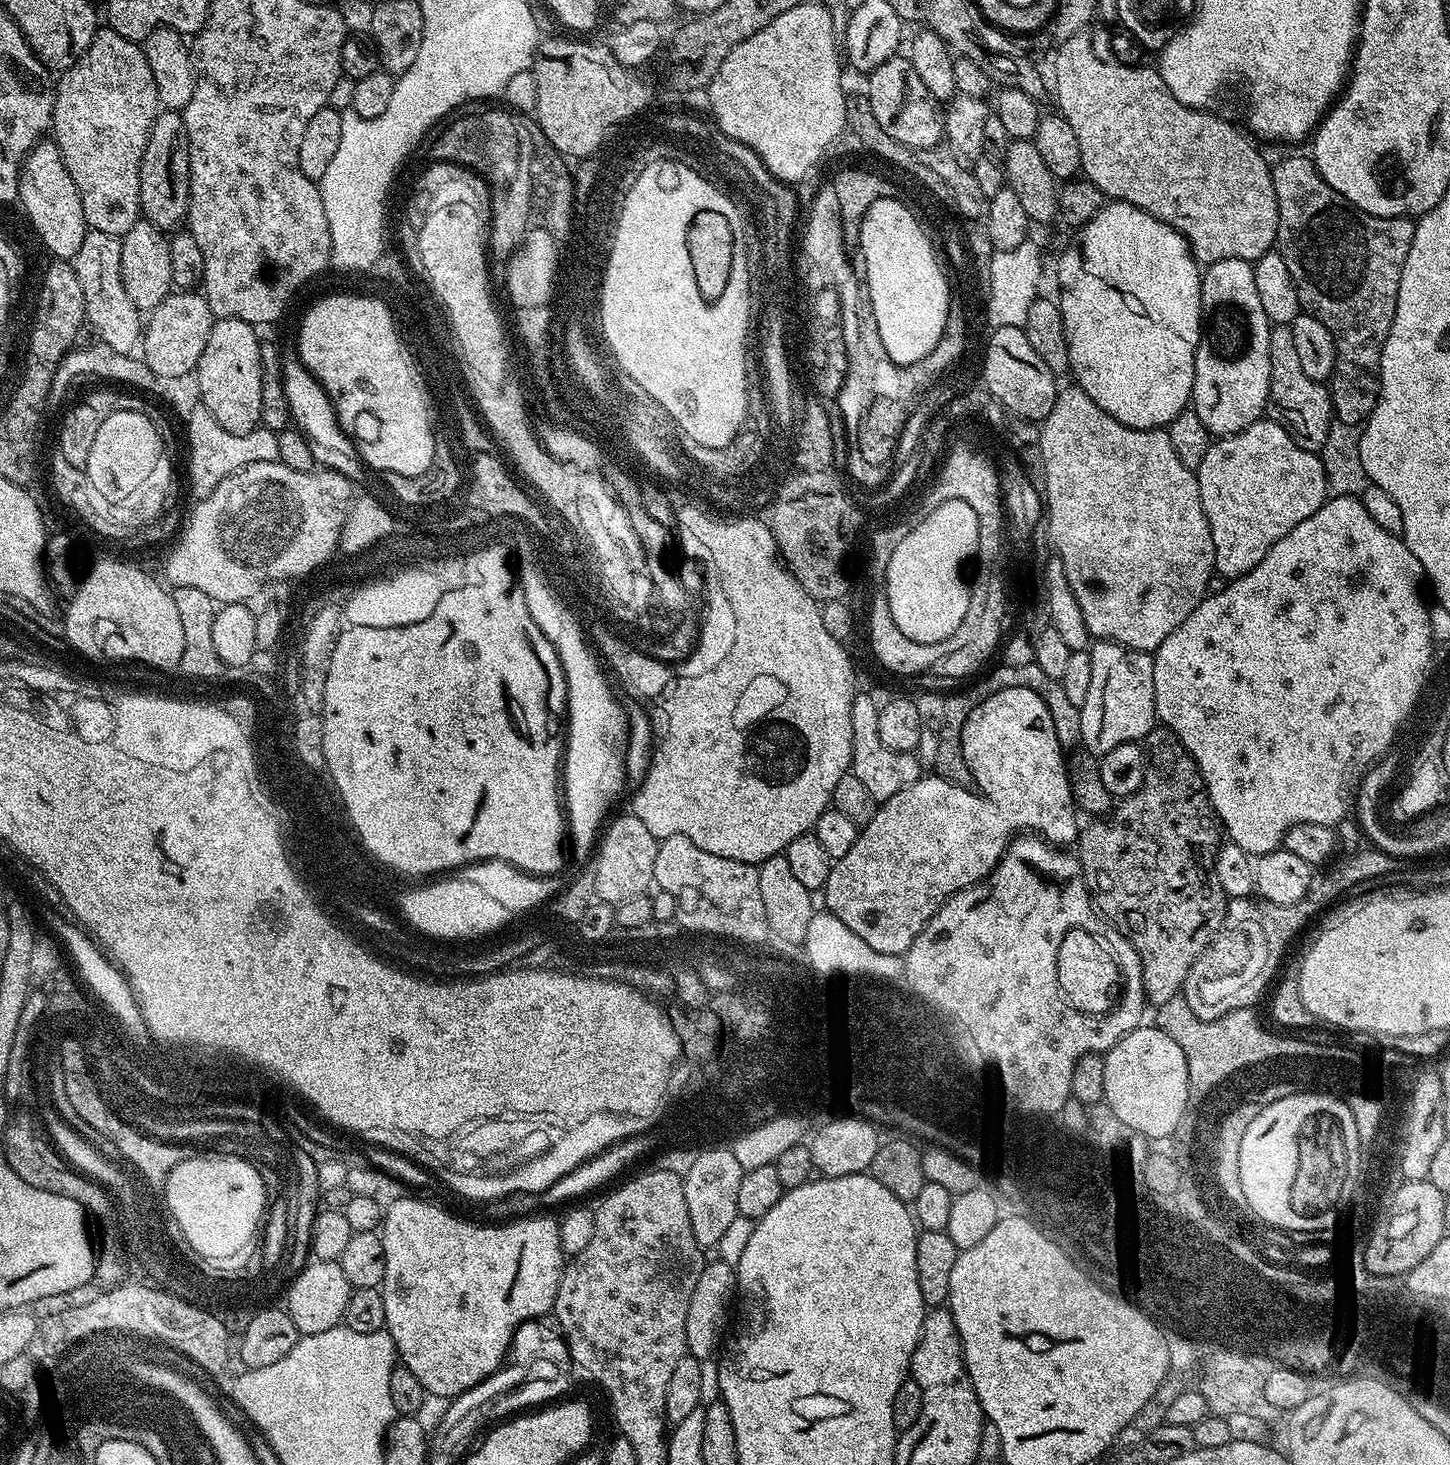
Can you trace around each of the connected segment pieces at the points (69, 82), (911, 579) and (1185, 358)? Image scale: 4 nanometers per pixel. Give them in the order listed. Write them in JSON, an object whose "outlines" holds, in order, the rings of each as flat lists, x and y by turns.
{"outlines":[[[104,26,96,33,96,37,90,42,90,46,76,59,74,66,70,66,64,72,59,73,60,85,55,85,54,99,52,102,52,126,51,135,54,137,58,150,62,154,62,162,66,162,66,170,70,170,70,178,74,178,74,186,78,186,78,194,82,198,82,210,84,211,84,223,91,231,122,237,141,219,140,210,140,167,142,166,142,154,146,150,146,138,150,138,150,126,156,121,162,105,158,98,158,86,154,82,154,74,150,74,150,62,146,62,146,54,143,47,137,41,122,38,113,28]],[[948,501,932,512,919,517,917,524,913,523,909,533,892,554,887,570,885,570,885,586,883,595,888,597,890,614,894,626,910,638,913,645,923,646,937,644,954,634,958,626,962,626,962,618,966,618,970,589,964,581,964,563,972,560,978,546,978,514,966,506,966,502]],[[1112,200,1105,203,1102,210,1090,222,1075,233,1076,241,1060,256,1060,269,1056,272,1056,280,1060,283,1060,296,1058,303,1062,310,1062,322,1066,330,1066,346,1070,350,1070,372,1076,375,1075,383,1106,414,1118,418,1131,428,1164,428,1168,423,1189,407,1192,398,1192,383,1194,382,1194,362,1196,361,1196,347,1200,341,1200,281,1202,279,1201,265,1192,257,1192,249,1188,246,1188,240,1178,230,1174,230,1166,222,1146,214,1138,206,1128,204,1124,200]]]}

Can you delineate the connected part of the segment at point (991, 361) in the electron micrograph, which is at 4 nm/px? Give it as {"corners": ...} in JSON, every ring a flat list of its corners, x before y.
{"corners":[[1002,326,992,328,990,334,992,337,984,348,982,384,991,392,996,392,995,397,1002,402,1002,409,1021,416,1021,421,1043,422,1050,414,1050,406,1054,406,1058,391,1057,377,1052,375,1050,366,1038,358,1038,353,1034,346,1030,346,1030,338,1026,338,1023,328]]}

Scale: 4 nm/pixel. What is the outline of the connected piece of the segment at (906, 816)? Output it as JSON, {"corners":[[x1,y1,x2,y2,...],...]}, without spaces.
{"corners":[[1035,687,998,690,971,710,961,728,966,766,972,772,979,793,996,804,1000,812,1000,816,994,816,996,822,980,822,980,818,976,818,976,822,966,822,970,814,948,814,950,810,942,810,944,814,940,814,940,810,928,810,928,802,920,802,920,786,916,790,910,786,883,801,874,818,860,828,860,837,854,842,850,854,833,863,830,878,822,889,823,907,842,918,842,922,846,922,866,946,878,950,878,954,903,956,944,901,983,880,996,868,1017,834,1035,834,1053,846,1077,843,1078,805,1072,799,1070,768,1067,763,1064,765,1056,720,1047,702,1037,692]]}

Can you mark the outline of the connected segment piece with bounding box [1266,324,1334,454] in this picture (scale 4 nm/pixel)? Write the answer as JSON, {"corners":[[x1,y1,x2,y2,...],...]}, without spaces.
{"corners":[[1278,324,1270,334,1270,378,1268,379,1267,419,1282,425,1302,446,1317,454,1326,442,1326,434,1334,423,1332,393,1321,381,1309,378,1298,359,1291,327]]}

